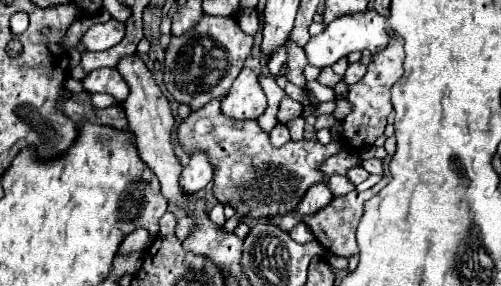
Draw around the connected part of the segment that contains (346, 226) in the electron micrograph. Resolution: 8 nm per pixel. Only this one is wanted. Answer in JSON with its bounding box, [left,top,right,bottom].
[266,176,390,258]

